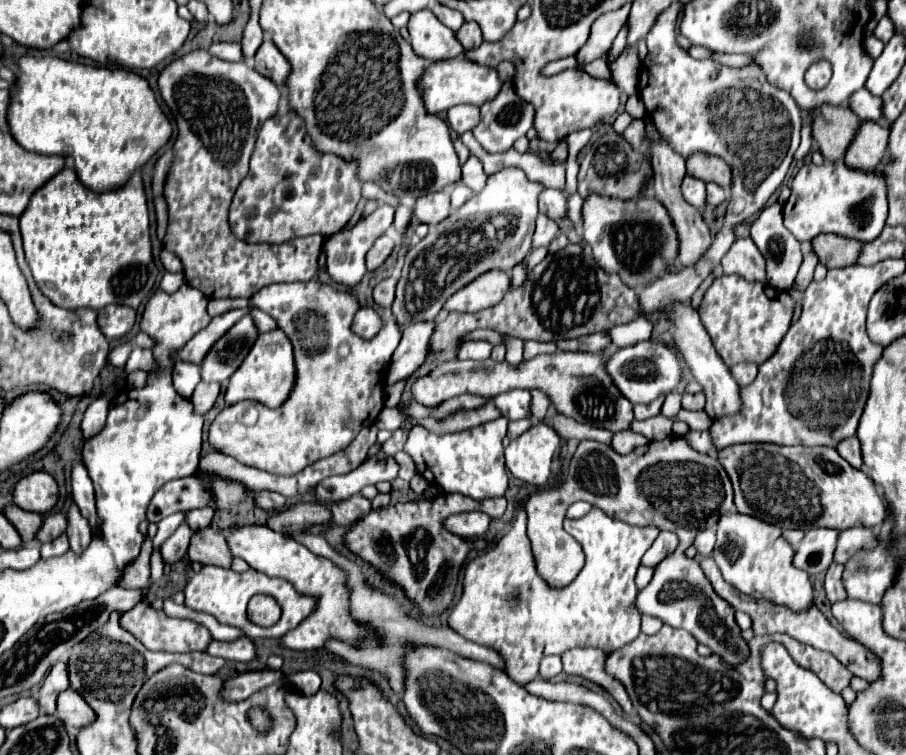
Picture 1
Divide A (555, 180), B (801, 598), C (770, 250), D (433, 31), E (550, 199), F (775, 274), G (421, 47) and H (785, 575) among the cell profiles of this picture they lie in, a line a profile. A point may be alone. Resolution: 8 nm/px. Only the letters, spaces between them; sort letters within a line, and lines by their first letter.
A
B H
C F
D G
E

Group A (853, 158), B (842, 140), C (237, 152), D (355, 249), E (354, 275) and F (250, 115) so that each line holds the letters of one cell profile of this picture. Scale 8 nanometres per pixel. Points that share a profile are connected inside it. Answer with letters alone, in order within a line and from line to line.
A
B
C F
D E

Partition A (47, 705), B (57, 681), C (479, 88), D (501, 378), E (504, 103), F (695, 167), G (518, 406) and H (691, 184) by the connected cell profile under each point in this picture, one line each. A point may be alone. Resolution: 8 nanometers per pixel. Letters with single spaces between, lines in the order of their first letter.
A B
C
D
E
F
G
H

